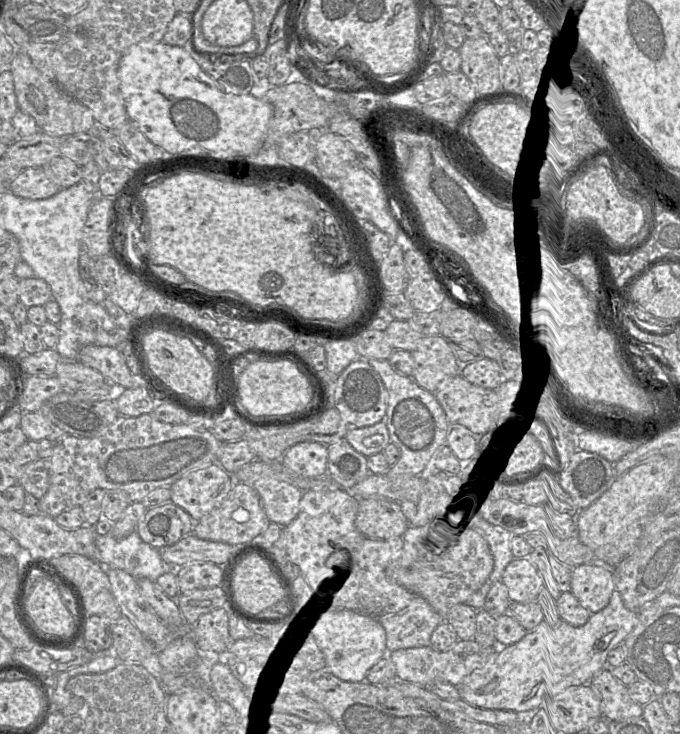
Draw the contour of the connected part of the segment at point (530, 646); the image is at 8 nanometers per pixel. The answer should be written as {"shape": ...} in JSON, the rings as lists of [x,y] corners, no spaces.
{"shape":[[[615,590],[608,605],[593,613],[587,623],[574,627],[564,621],[550,625],[546,620],[540,623],[517,643],[497,646],[492,660],[483,668],[474,671],[459,688],[459,697],[468,704],[482,709],[513,711],[530,715],[543,707],[545,693],[557,695],[565,693],[570,687],[589,683],[601,670],[607,667],[607,656],[615,647],[621,645],[638,622],[637,612],[624,606],[621,595]]]}

